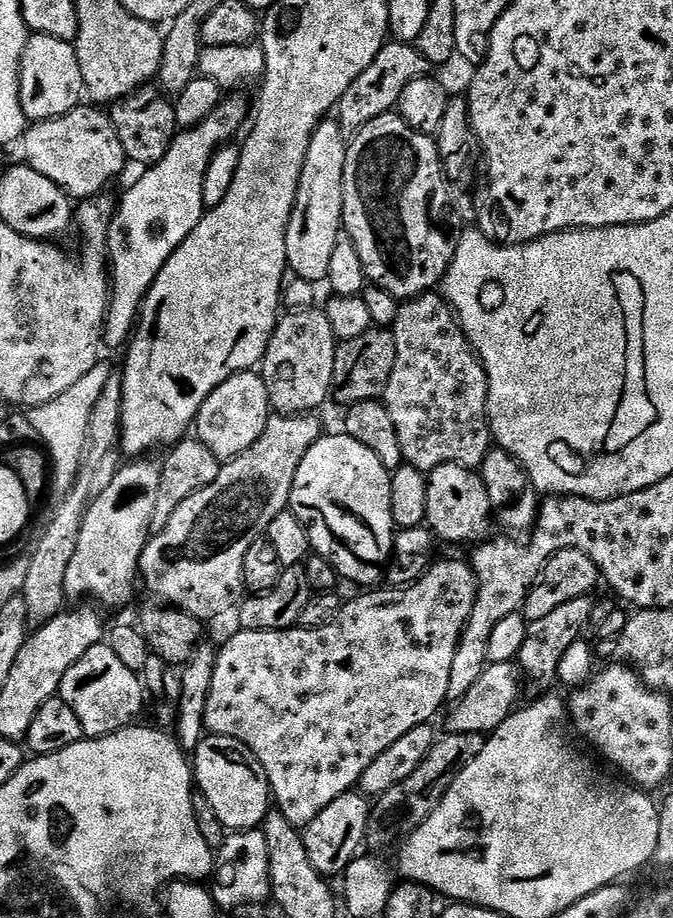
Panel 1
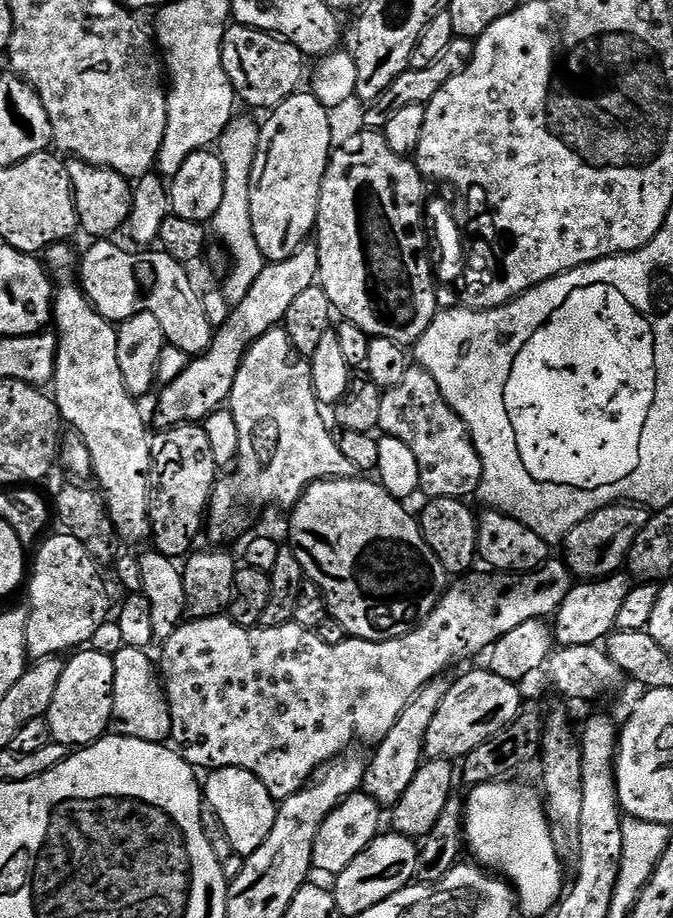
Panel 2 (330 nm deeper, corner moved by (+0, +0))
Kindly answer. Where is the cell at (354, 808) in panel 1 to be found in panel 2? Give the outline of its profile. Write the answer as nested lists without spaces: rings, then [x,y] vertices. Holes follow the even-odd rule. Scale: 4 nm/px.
[[[447,675],[434,678],[422,691],[416,695],[402,710],[398,722],[390,729],[390,734],[382,738],[380,743],[375,745],[376,752],[367,761],[364,770],[364,782],[362,792],[377,801],[381,806],[395,806],[406,794],[406,786],[414,782],[414,774],[418,774],[421,764],[426,757],[424,755],[424,743],[426,742],[426,730],[430,728],[430,722],[434,714],[438,714],[438,706],[442,706],[442,698],[446,698],[446,690],[450,690],[452,680]]]

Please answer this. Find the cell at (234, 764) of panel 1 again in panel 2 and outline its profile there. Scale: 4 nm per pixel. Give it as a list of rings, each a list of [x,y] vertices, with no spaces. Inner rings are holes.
[[[217,768],[207,773],[208,781],[202,784],[202,796],[207,807],[218,814],[218,822],[222,822],[222,830],[226,830],[226,838],[230,838],[230,846],[237,857],[247,858],[266,842],[270,830],[274,830],[274,818],[278,802],[266,790],[266,786],[254,774],[241,768]]]

